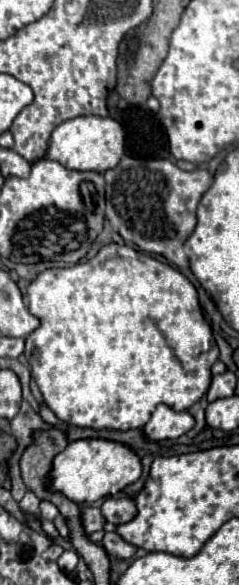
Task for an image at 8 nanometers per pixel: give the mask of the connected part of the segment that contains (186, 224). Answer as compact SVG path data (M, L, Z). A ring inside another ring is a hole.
M124 156L120 164L104 174L106 178L106 218L116 232L140 250L164 256L170 264L188 270L184 242L196 226L196 208L214 178L208 170L180 170L170 160L140 160Z

